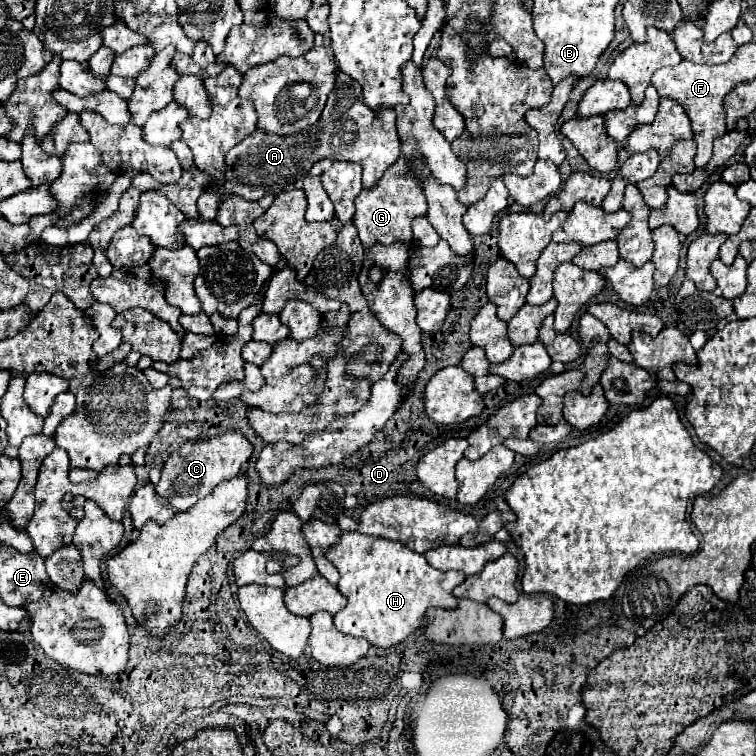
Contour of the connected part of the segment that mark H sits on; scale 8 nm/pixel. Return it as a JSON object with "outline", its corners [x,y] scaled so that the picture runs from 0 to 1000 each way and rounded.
{"outline":[[[454,704],[448,717],[433,725],[433,741],[446,749],[446,780],[459,791],[459,802],[440,815],[443,831],[454,839],[483,844],[499,857],[515,857],[536,847],[562,823],[565,804],[602,804],[604,791],[597,783],[615,767],[607,754],[575,754],[560,733],[541,728],[536,720],[475,704]]]}

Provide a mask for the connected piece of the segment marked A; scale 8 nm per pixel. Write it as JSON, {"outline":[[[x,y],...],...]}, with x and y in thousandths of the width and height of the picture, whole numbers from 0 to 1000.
{"outline":[[[446,93],[443,116],[433,130],[425,159],[414,169],[414,175],[366,180],[337,172],[319,190],[300,201],[300,238],[287,254],[274,254],[263,259],[261,288],[282,291],[290,267],[287,257],[295,254],[308,254],[327,265],[343,265],[351,257],[366,259],[369,254],[374,254],[374,249],[385,249],[401,230],[411,225],[417,214],[427,209],[475,214],[480,220],[480,249],[493,249],[507,233],[507,228],[528,209],[528,196],[530,185],[522,169],[522,148],[515,143],[507,143],[507,148],[491,148],[491,143],[480,138],[480,122],[475,116],[475,108],[464,106],[456,95]]]}

